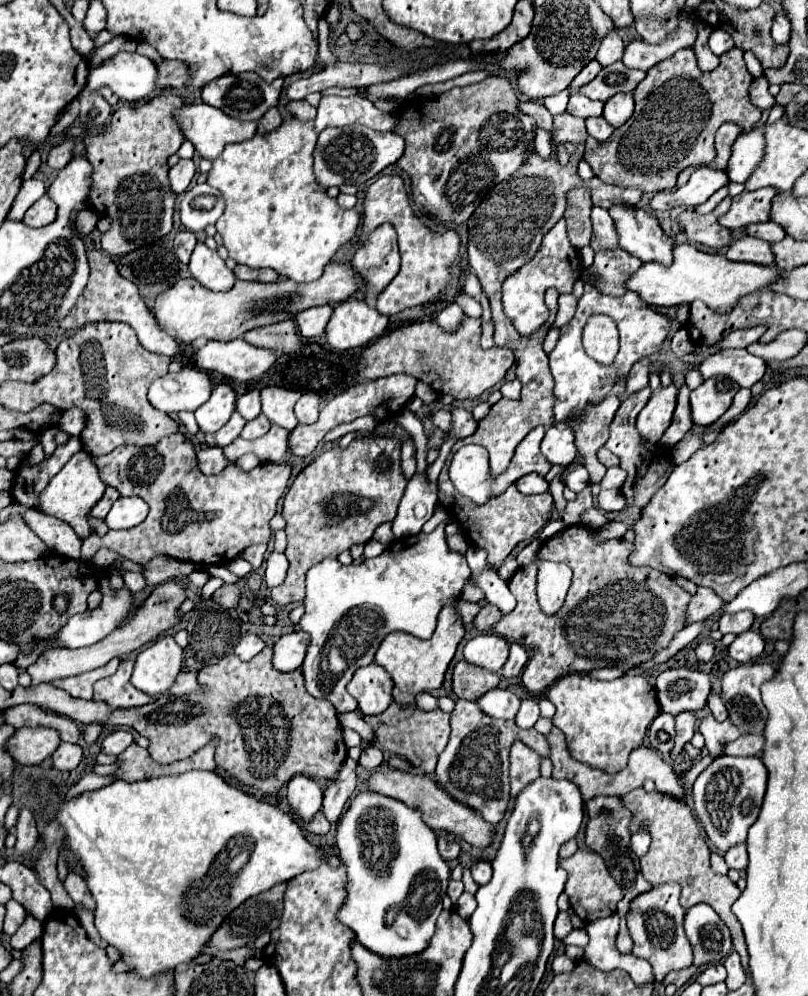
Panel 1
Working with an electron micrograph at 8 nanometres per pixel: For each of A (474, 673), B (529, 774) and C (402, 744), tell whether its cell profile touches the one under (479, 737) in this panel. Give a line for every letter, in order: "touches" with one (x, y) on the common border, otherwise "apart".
A: touches (465, 699)
B: touches (509, 758)
C: touches (446, 744)

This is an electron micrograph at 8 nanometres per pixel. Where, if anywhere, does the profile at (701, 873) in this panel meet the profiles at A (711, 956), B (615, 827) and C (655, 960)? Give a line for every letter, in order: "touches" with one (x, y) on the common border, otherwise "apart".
A: touches (719, 917)
B: touches (630, 812)
C: touches (680, 891)

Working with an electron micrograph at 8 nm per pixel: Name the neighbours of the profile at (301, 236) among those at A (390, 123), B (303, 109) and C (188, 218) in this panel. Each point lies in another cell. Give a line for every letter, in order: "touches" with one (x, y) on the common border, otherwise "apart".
A: touches (314, 127)
B: touches (300, 120)
C: touches (221, 197)

